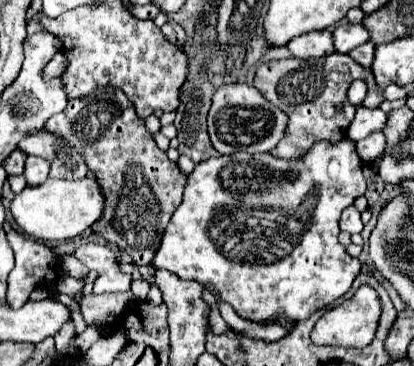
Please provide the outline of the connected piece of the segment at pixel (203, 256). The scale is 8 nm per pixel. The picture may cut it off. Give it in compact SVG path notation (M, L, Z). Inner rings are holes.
M348 137L338 143L314 143L304 157L292 161L272 157L270 153L210 157L198 163L188 177L184 199L166 225L162 243L150 265L154 269L166 269L180 279L198 281L246 321L268 323L274 321L272 317L284 317L294 323L304 321L314 311L344 297L360 273L360 261L350 257L344 245L338 243L338 219L364 191L362 161L356 153L356 143ZM264 209L274 209L274 223L270 223L274 229L270 233Z

